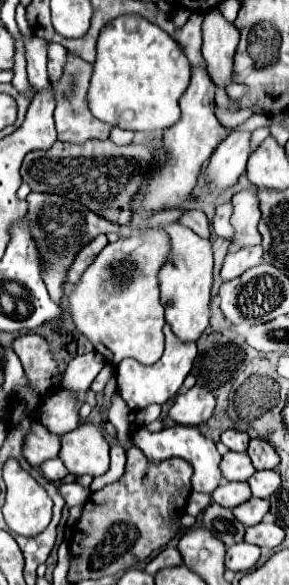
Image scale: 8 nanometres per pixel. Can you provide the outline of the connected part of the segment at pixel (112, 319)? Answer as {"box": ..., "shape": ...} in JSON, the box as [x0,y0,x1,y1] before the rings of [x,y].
{"box":[69,228,169,366],"shape":[[[161,228],[151,230],[133,230],[131,236],[123,236],[113,244],[107,244],[89,270],[81,276],[81,282],[75,286],[75,292],[69,296],[69,314],[79,332],[83,332],[93,348],[103,354],[103,358],[117,366],[123,358],[135,358],[141,364],[155,364],[163,354],[163,306],[159,302],[159,284],[157,272],[169,260],[169,236]]]}

